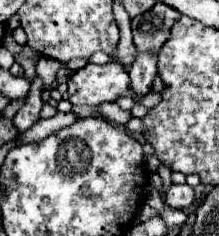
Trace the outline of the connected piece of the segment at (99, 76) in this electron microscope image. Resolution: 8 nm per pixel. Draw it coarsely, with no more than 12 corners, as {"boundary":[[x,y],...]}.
{"boundary":[[88,62],[68,78],[68,102],[98,106],[118,96],[154,108],[156,92],[130,94],[118,62]]}

